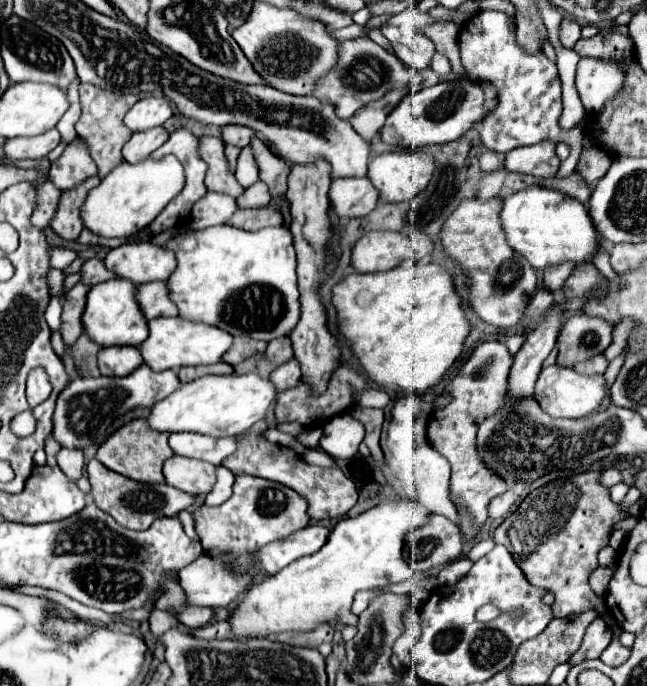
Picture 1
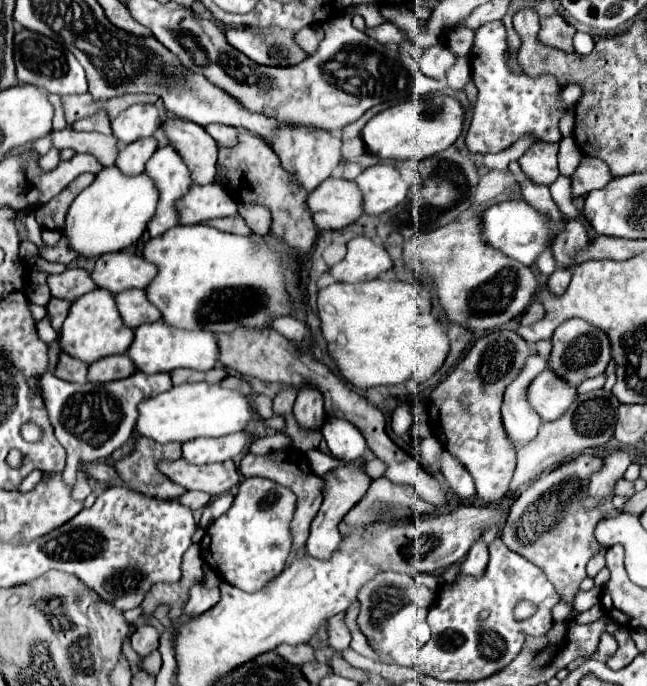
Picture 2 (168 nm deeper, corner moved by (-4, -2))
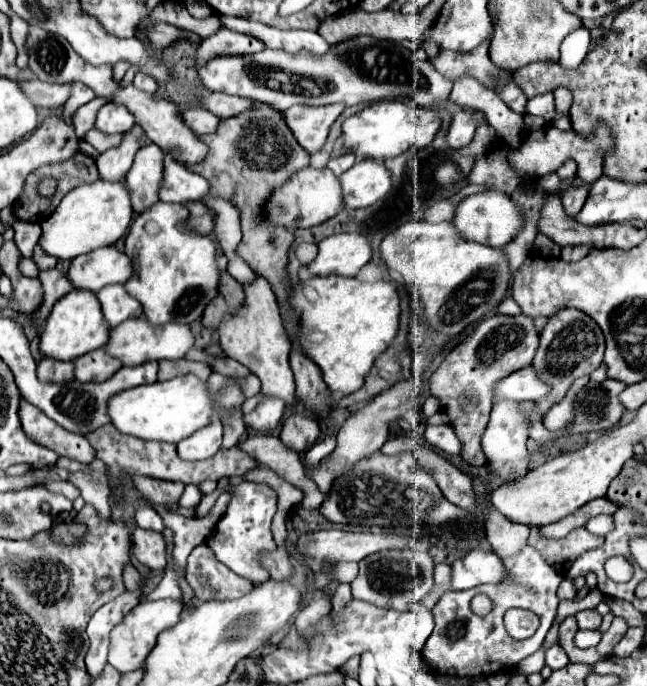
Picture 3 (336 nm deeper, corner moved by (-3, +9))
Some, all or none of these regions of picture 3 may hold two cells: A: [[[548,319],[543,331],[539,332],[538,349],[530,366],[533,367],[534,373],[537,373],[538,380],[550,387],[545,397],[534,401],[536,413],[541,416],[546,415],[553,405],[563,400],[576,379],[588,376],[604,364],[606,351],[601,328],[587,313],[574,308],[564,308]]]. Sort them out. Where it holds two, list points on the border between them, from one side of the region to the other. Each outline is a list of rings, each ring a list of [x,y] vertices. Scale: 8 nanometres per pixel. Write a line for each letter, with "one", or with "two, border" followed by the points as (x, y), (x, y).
A: one

